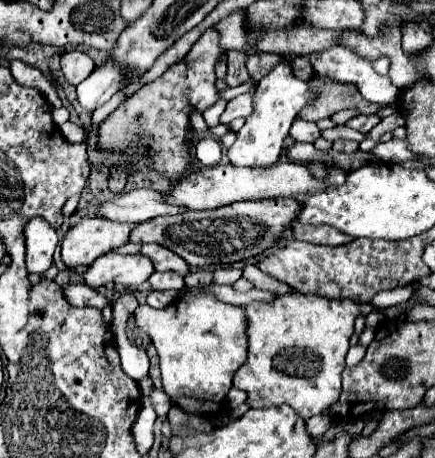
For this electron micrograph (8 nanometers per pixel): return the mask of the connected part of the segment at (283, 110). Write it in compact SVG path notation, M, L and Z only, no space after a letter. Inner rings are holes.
M286 60L275 65L269 75L259 81L253 93L253 113L247 117L243 129L237 133L237 141L227 151L229 163L247 167L269 167L277 163L283 149L283 139L287 137L299 111L313 103L311 99L317 99L317 93L309 91L309 85L293 75L293 69Z

